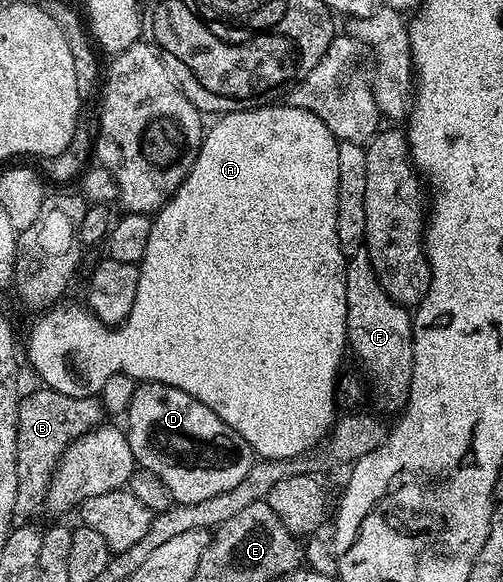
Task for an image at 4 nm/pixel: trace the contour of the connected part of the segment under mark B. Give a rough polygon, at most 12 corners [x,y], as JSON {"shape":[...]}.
{"shape":[[90,393],[18,405],[18,478],[44,489],[73,439],[103,426]]}

